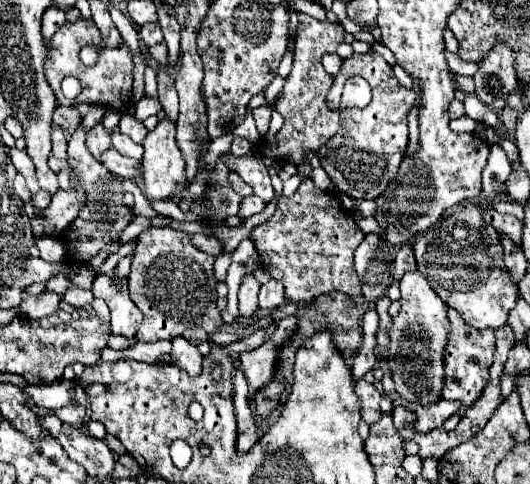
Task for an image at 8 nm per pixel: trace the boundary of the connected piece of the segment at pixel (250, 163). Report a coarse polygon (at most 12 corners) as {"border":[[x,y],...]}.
{"border":[[233,157],[237,171],[255,195],[269,203],[275,197],[267,167],[259,157]]}

